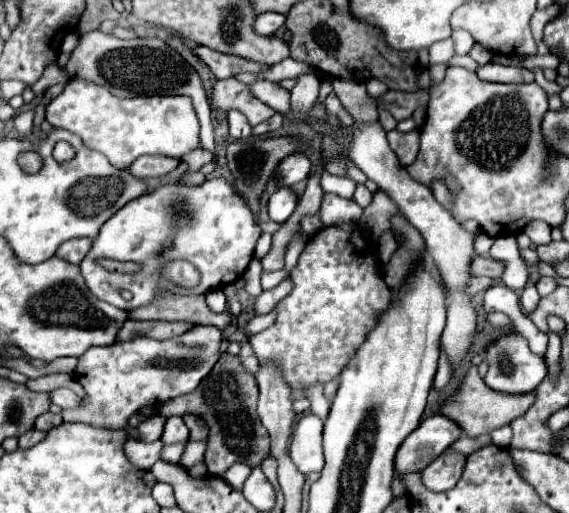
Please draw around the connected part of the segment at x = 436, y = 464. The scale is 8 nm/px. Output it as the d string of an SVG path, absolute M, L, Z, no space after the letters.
M446 449L438 459L434 459L424 471L422 471L422 483L430 489L430 491L446 491L452 489L464 469L466 463L466 455L454 451L454 449Z

